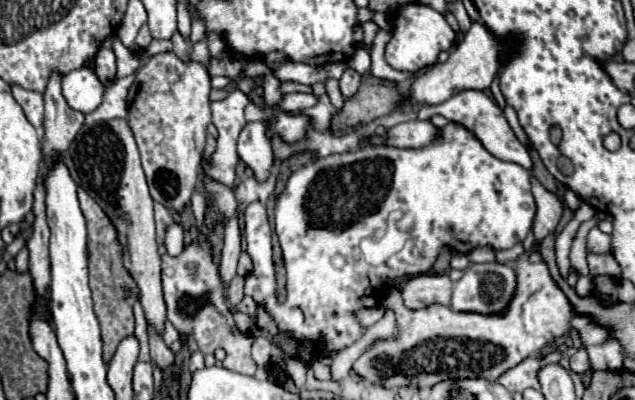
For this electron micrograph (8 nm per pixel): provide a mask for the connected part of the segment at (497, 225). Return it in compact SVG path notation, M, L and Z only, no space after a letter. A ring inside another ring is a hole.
M448 124L442 128L442 138L434 146L426 146L426 150L376 148L366 144L354 152L330 154L298 168L278 196L274 230L286 268L288 300L284 304L276 302L272 228L266 206L258 200L246 206L242 234L253 268L245 278L244 294L252 296L258 308L264 308L274 318L280 334L290 334L298 344L318 344L320 350L342 350L362 338L364 326L356 318L356 312L380 304L378 294L386 280L394 280L394 270L400 272L396 276L430 274L442 248L454 248L460 254L468 254L478 246L508 250L524 242L534 214L530 172L518 164L494 158L464 126ZM406 220L410 220L410 226L400 230L397 222L405 221L406 225Z

